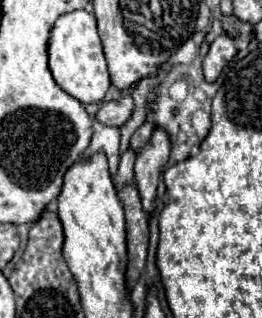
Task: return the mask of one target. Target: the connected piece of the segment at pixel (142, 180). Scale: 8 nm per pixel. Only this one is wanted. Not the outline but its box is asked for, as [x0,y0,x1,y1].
[135,128,171,212]

